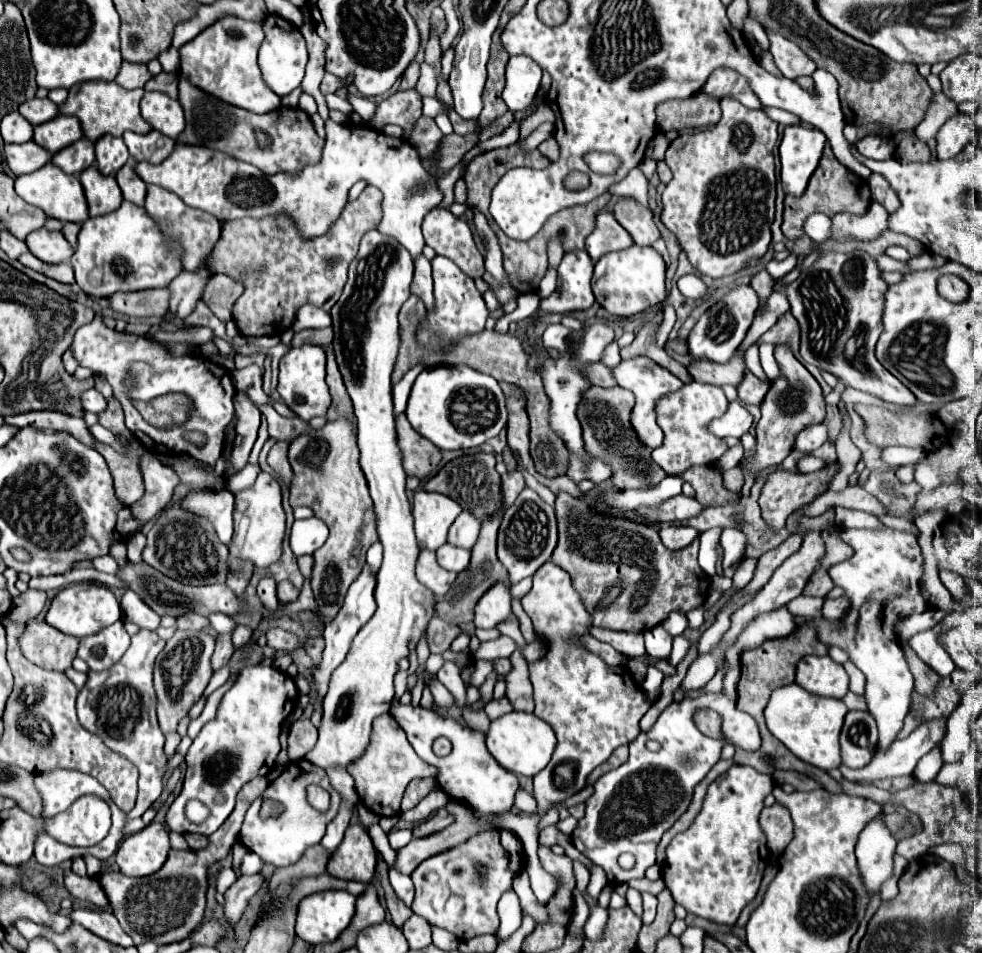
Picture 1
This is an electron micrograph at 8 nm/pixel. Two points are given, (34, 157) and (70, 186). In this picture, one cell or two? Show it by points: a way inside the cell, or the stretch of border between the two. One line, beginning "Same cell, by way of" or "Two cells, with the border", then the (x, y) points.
Two cells, with the border (17, 176), (27, 175), (31, 172), (36, 172), (37, 170), (43, 168), (45, 164), (48, 164), (51, 161)

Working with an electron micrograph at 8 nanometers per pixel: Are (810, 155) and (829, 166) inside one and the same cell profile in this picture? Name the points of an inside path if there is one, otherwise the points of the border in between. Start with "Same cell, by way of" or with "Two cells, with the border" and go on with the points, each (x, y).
Two cells, with the border (786, 195), (801, 197), (805, 193), (813, 172), (819, 167), (823, 150), (828, 145)

